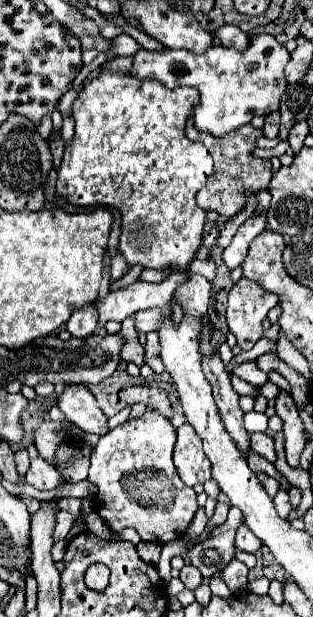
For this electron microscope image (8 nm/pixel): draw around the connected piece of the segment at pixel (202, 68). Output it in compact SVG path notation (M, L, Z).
M260 33L250 37L250 45L244 51L228 49L228 47L212 47L204 53L184 53L164 49L164 51L148 51L140 49L134 55L132 71L136 79L152 79L160 81L168 89L172 87L194 87L200 93L200 101L194 105L194 121L196 129L206 131L214 137L222 137L232 129L238 129L252 121L254 115L268 115L278 109L280 97L286 89L284 65L288 63L290 53L284 45L276 41L270 33Z

